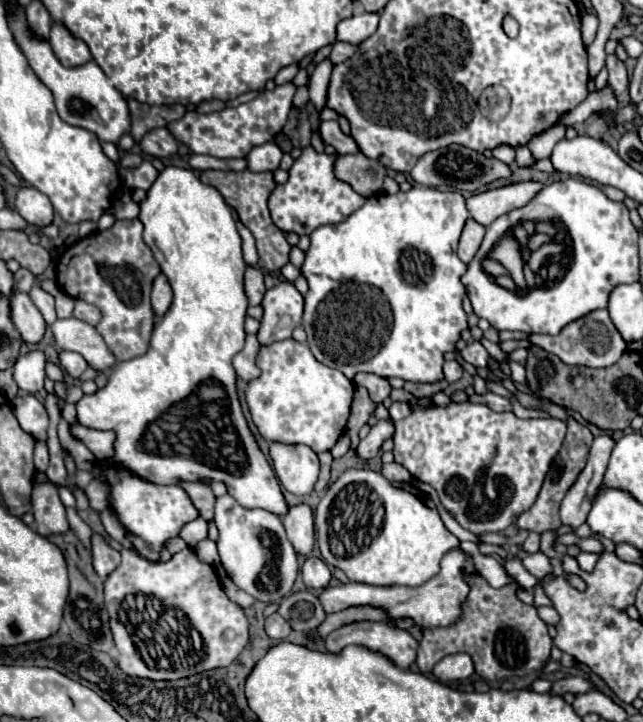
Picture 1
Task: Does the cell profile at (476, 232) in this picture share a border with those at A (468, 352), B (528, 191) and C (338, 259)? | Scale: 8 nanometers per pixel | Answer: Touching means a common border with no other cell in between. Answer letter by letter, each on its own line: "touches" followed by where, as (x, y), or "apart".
A: apart
B: touches (477, 222)
C: touches (458, 243)

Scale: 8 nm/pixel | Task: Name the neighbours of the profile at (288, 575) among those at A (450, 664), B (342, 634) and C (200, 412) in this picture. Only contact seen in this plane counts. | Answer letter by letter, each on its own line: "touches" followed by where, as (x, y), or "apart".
A: apart
B: apart
C: touches (252, 508)

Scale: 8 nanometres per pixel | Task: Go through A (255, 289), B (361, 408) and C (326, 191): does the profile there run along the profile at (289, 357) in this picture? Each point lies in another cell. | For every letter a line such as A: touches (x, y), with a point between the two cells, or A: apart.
A: apart
B: touches (350, 408)
C: apart

